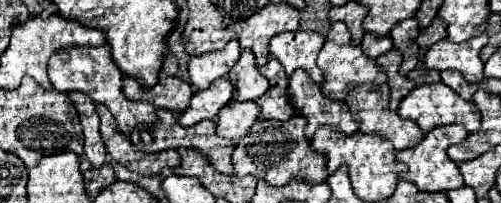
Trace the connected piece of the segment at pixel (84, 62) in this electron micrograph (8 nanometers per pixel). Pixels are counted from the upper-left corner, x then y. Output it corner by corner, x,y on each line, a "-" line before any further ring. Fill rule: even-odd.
106,44
100,48
66,48
62,52
56,52
54,56
50,56
48,78
50,78
52,86
60,92
80,90
80,92
92,96
94,102
104,104
112,112
112,116
116,118
116,122
124,134
130,134
138,122
154,124
154,120
156,120
156,108
152,104
132,102
124,96
122,72
118,72
118,66
110,60
110,48
106,48

